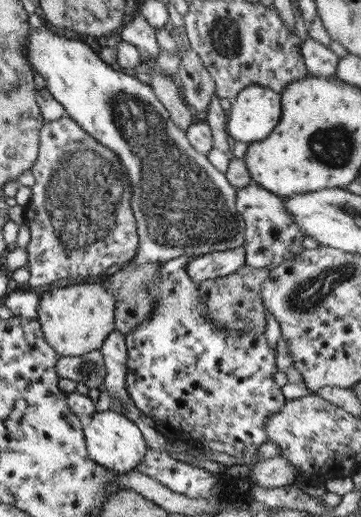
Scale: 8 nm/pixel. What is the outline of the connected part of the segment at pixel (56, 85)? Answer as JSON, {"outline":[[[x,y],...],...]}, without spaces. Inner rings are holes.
{"outline":[[[30,26],[26,33],[26,44],[26,62],[29,68],[42,76],[46,90],[63,106],[67,117],[92,139],[117,155],[132,184],[130,209],[136,221],[138,248],[130,262],[114,264],[102,273],[110,276],[125,264],[162,264],[179,258],[180,255],[204,255],[244,244],[245,224],[236,210],[234,188],[230,187],[225,176],[214,169],[202,154],[190,147],[185,132],[171,122],[168,111],[154,96],[150,85],[105,63],[83,41],[58,36],[45,26]]]}

